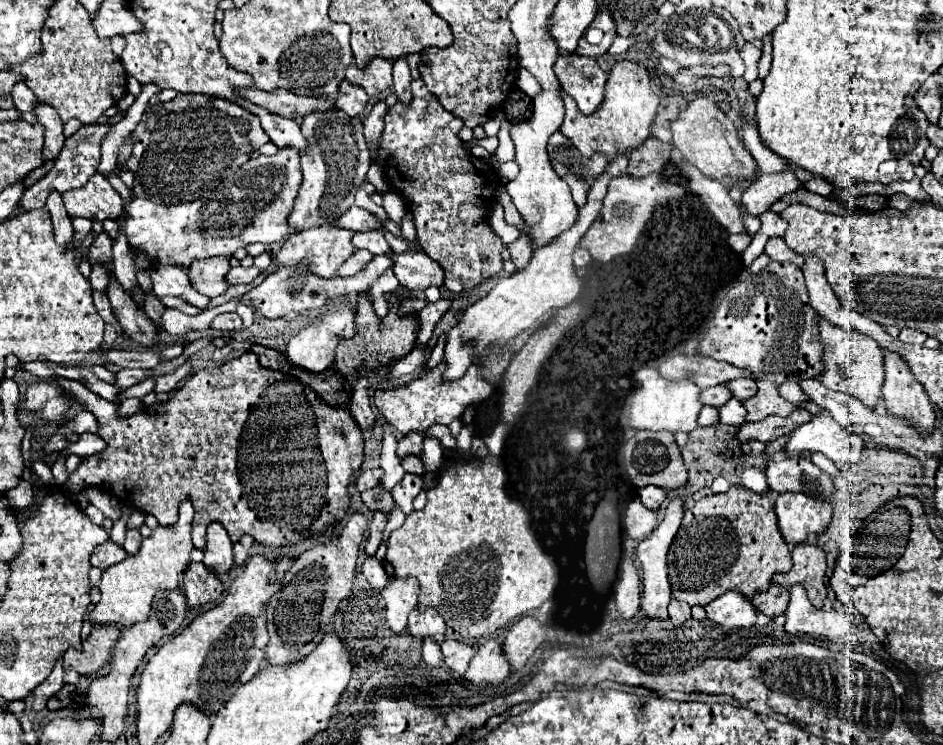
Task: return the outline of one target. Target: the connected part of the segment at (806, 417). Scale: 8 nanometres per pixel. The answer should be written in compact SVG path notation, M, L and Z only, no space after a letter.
M796 409L792 415L788 417L766 417L764 421L756 421L756 423L742 423L738 427L736 439L740 443L746 441L762 441L762 443L770 443L782 435L792 433L796 427L808 423L812 419L812 415L806 409Z

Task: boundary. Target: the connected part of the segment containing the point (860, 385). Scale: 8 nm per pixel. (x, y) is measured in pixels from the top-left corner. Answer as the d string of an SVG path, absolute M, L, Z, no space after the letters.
M820 317L820 341L824 345L824 363L826 369L818 377L820 383L830 391L840 391L850 397L860 399L868 409L876 409L880 399L880 389L884 383L884 353L878 343L862 333L848 333L840 327L832 327L826 319Z

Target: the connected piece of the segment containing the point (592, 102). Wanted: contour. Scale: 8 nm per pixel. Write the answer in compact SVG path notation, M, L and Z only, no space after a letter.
M560 55L554 73L560 87L576 101L584 115L592 115L604 101L606 73L598 67L594 57Z

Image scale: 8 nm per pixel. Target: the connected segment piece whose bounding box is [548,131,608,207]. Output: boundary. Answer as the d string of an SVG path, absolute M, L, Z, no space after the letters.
M560 131L548 139L548 155L556 175L568 183L576 207L582 207L586 203L588 187L606 171L608 159L600 153L594 153L590 159L582 157Z

